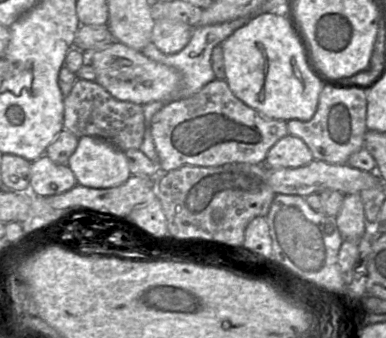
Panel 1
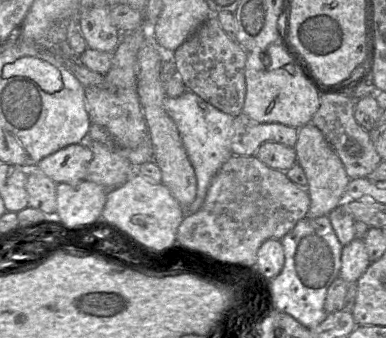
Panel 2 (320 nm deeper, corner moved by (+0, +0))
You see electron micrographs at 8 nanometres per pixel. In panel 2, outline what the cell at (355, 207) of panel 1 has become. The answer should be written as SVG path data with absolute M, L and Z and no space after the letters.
M354 238L342 248L339 277L347 284L356 283L369 265L364 239Z

